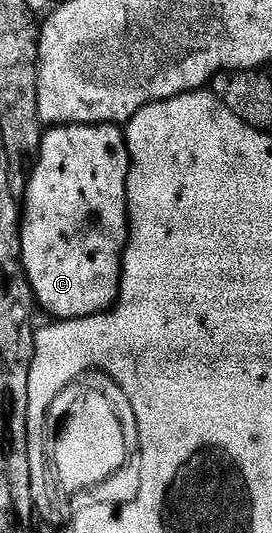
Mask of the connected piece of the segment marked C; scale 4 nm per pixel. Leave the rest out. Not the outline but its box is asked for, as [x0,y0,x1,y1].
[21,123,129,321]

